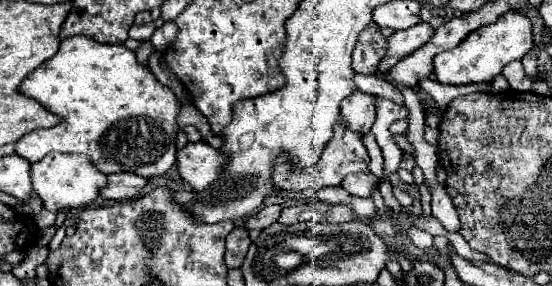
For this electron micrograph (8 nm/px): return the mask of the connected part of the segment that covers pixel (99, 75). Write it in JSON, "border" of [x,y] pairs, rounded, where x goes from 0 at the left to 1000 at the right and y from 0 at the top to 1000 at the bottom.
{"border":[[[159,126],[112,140],[109,175],[36,294],[36,322],[65,343],[91,392],[112,413],[105,441],[54,462],[29,497],[29,538],[51,566],[69,566],[91,531],[141,531],[163,545],[167,573],[174,573],[188,608],[243,601],[261,622],[290,615],[319,573],[319,413],[326,399],[326,357],[319,350],[319,329],[286,287],[275,245],[254,224],[246,189],[221,154],[178,154]]]}

